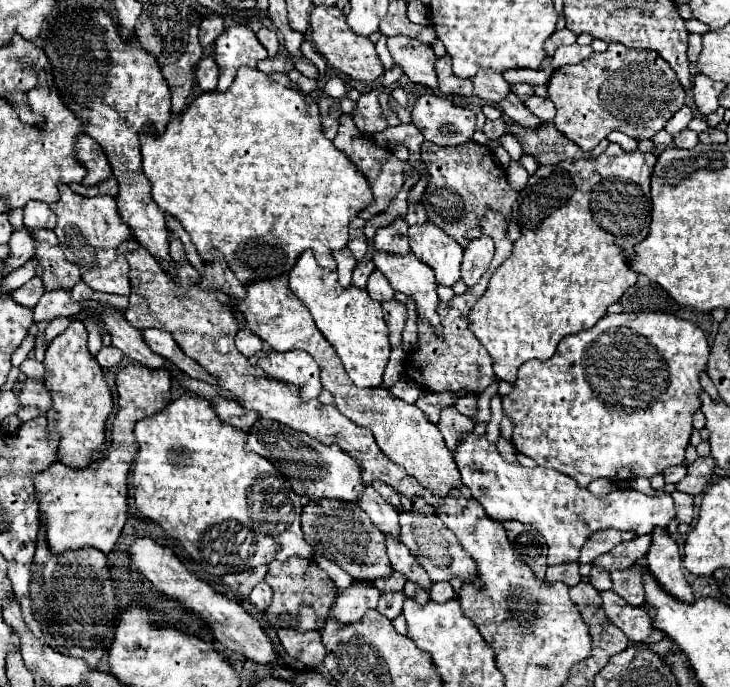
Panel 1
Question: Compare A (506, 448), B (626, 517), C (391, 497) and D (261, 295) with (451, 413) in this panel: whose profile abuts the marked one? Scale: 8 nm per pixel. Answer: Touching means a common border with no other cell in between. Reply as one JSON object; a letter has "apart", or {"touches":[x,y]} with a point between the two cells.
{"A":"apart","B":{"touches":[461,438]},"C":"apart","D":{"touches":[443,438]}}

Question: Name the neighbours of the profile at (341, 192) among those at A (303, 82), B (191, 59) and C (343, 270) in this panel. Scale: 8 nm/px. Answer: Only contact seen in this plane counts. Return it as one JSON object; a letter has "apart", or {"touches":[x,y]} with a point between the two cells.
{"A":{"touches":[297,85]},"B":{"touches":[183,110]},"C":{"touches":[334,257]}}

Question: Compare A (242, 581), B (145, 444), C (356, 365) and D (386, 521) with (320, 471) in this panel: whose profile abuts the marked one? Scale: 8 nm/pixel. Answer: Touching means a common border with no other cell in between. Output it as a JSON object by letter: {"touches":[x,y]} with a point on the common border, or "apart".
{"A":"apart","B":{"touches":[272,463]},"C":"apart","D":{"touches":[360,494]}}

